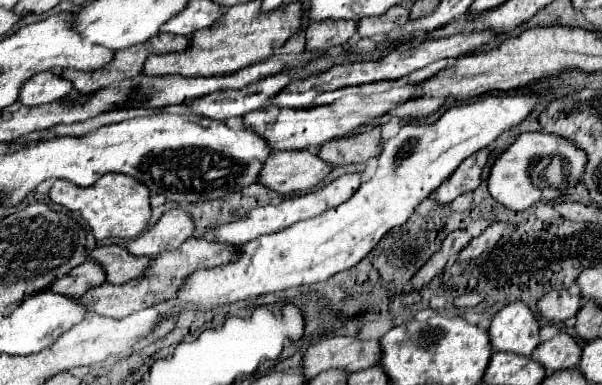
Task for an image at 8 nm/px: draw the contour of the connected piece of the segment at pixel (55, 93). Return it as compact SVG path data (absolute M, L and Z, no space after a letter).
M44 71L44 73L36 73L32 79L24 83L24 87L20 89L18 101L26 107L36 107L36 105L62 99L64 95L70 95L70 93L74 93L72 83L68 83L58 73Z

